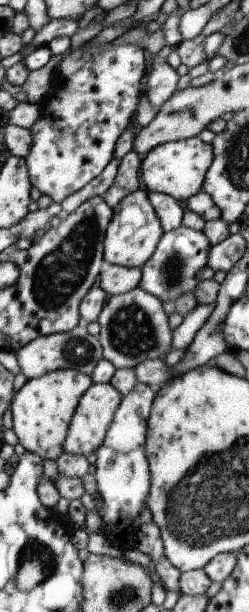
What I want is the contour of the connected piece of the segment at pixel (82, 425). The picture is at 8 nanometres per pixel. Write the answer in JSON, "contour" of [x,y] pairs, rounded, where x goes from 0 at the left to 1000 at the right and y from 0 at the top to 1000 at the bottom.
{"contour":[[[378,624],[321,655],[321,665],[309,667],[305,678],[293,680],[289,693],[273,704],[273,717],[257,724],[257,737],[345,745],[394,740],[398,732],[426,721],[430,708],[438,699],[450,698],[458,681],[482,667],[494,649],[490,642],[446,624]]]}

